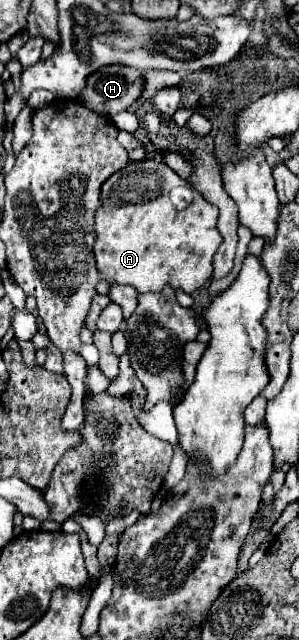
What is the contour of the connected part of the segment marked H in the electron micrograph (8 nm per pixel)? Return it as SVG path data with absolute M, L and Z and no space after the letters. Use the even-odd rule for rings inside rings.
M108 65L86 77L86 87L80 93L80 101L98 111L100 115L114 117L120 111L128 111L140 99L144 91L142 69L128 65Z

